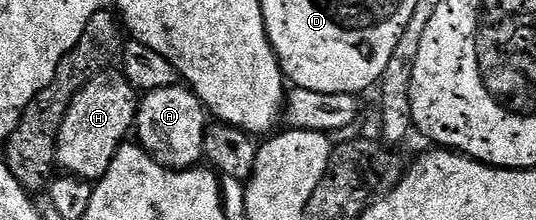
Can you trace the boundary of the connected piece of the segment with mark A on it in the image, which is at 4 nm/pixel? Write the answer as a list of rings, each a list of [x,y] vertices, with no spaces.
[[[186,86],[158,88],[138,101],[133,121],[138,143],[161,166],[182,170],[194,168],[204,159],[203,139],[209,127],[209,113]]]

